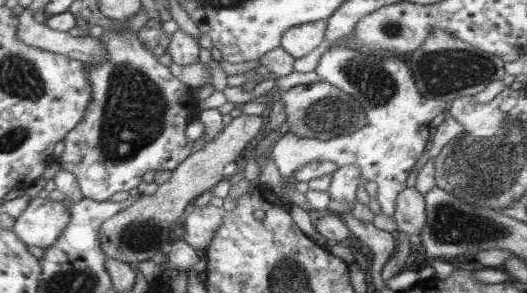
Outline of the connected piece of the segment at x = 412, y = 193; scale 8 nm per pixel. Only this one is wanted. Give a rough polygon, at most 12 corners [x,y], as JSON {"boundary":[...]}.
{"boundary":[[405,187],[395,199],[398,232],[419,235],[424,196]]}

